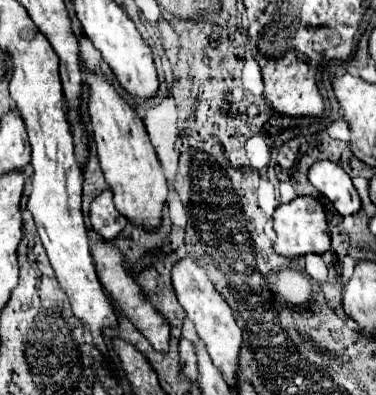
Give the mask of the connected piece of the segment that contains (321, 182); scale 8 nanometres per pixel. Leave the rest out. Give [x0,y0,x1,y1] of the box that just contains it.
[308,162,360,216]

